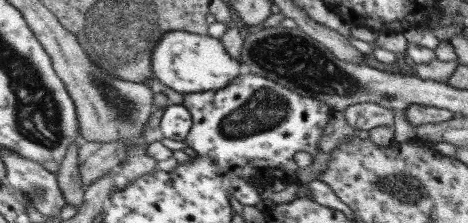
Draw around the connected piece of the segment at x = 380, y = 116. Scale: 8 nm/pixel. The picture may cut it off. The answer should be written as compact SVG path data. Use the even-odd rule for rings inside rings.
M375 103L355 104L343 110L346 122L356 130L394 125L394 110Z

